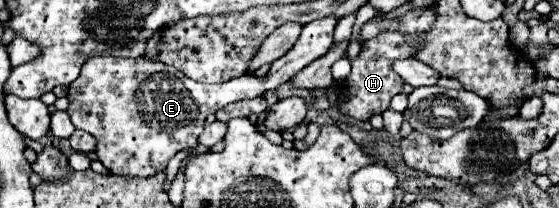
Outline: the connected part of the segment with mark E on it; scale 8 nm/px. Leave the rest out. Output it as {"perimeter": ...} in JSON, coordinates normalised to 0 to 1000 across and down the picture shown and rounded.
{"perimeter":[[[580,77],[551,106],[526,231],[497,279],[472,375],[436,356],[401,404],[358,404],[322,337],[250,279],[165,269],[154,288],[143,365],[122,433],[122,548],[136,615],[161,635],[172,663],[172,750],[197,837],[222,856],[261,856],[297,808],[301,769],[326,712],[351,702],[365,587],[376,548],[411,490],[469,462],[476,433],[497,423],[522,385],[530,346],[558,288],[580,269],[594,221],[601,77]]]}

